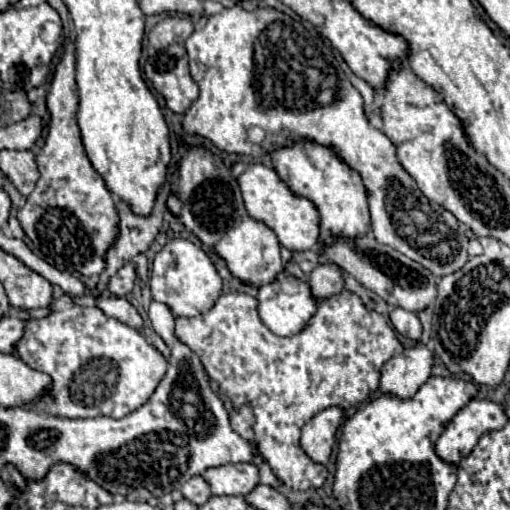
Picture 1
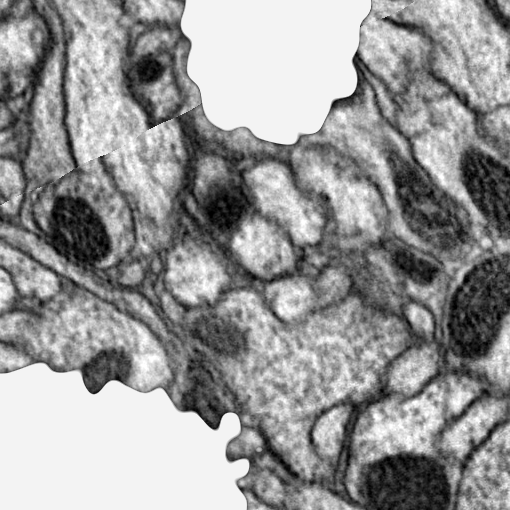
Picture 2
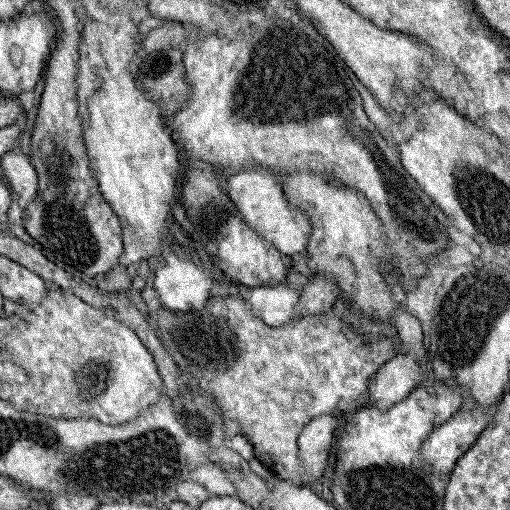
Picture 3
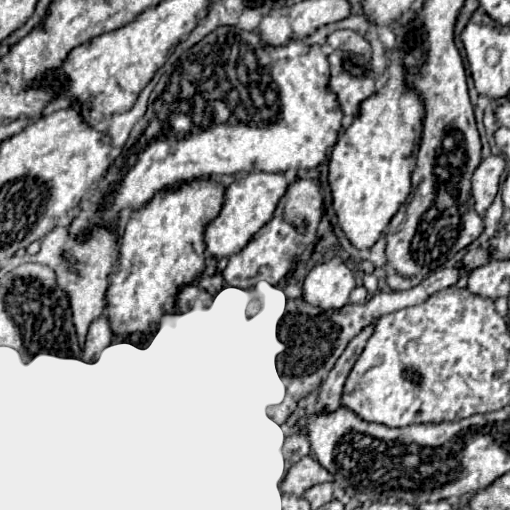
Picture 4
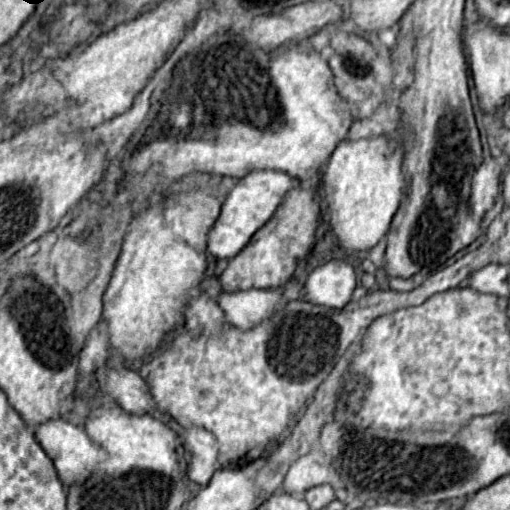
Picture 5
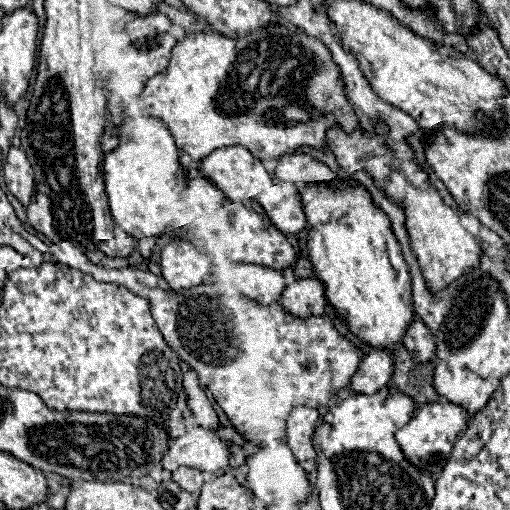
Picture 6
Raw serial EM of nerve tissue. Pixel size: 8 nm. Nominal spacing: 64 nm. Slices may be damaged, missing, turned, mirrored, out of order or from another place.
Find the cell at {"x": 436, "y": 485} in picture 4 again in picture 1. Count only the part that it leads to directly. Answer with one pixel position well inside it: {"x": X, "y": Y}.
{"x": 184, "y": 429}

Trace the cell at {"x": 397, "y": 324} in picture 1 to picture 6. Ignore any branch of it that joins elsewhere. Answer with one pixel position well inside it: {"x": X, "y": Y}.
{"x": 420, "y": 342}

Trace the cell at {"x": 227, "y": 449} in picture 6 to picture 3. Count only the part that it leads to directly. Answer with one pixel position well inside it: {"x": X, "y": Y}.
{"x": 217, "y": 482}

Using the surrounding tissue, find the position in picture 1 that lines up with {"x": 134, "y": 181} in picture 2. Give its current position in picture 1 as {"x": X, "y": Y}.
{"x": 122, "y": 188}

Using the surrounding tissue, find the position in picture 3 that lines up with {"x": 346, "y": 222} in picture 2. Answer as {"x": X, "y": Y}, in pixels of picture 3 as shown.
{"x": 334, "y": 229}

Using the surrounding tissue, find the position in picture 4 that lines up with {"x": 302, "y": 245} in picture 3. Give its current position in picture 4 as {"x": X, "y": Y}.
{"x": 207, "y": 245}

